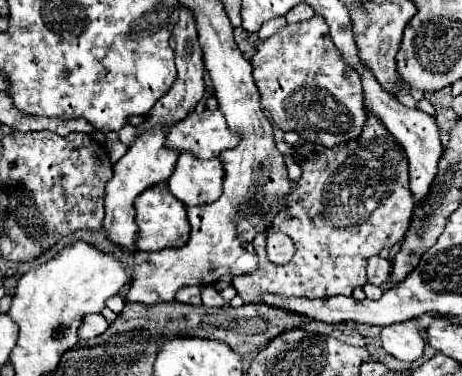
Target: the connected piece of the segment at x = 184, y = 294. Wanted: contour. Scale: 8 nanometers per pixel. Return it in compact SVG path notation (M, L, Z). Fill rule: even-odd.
M184 287L176 293L174 297L176 301L180 303L190 303L190 305L202 305L202 299L200 299L200 287Z

